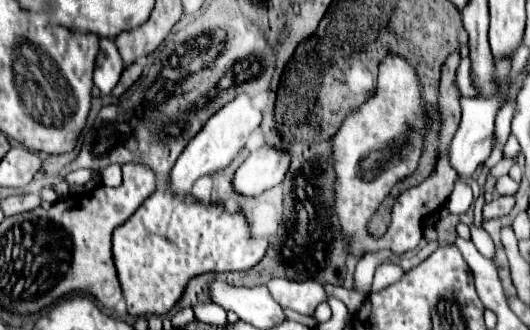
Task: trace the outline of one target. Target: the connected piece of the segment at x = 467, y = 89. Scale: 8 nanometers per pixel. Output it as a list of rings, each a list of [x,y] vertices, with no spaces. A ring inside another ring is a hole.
[[[468,57],[462,59],[462,63],[456,71],[456,87],[464,97],[476,97],[478,95],[478,89],[472,85],[472,79],[470,79],[470,59]]]

